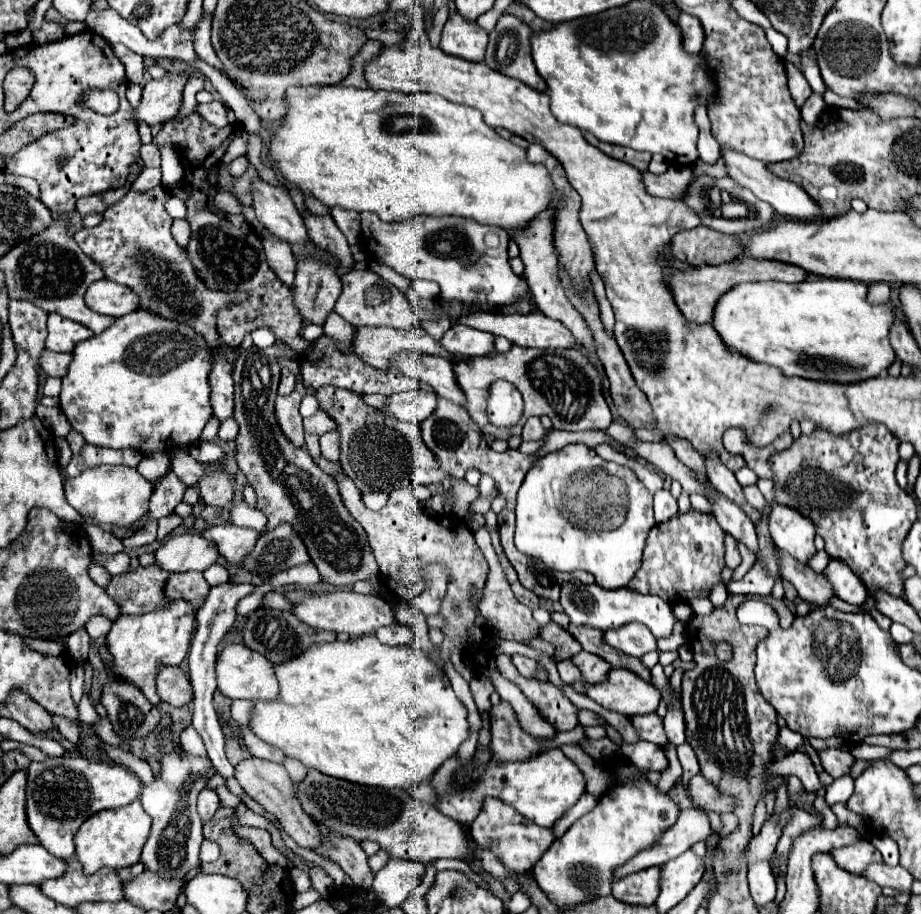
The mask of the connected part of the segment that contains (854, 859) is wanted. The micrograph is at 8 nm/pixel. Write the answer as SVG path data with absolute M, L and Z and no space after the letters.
M858 840L844 848L834 848L830 854L840 868L854 874L860 874L870 862L882 862L882 854L868 840Z

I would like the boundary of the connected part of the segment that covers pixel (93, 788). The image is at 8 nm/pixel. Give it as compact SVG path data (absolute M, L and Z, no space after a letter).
M48 758L30 764L26 790L26 818L38 842L54 856L70 860L74 856L72 838L80 824L100 810L120 808L136 800L140 780L126 768L90 762L88 758Z

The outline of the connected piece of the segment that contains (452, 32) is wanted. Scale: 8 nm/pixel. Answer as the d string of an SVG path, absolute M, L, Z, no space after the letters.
M460 12L448 16L440 40L440 48L444 52L470 62L482 62L486 44L488 44L488 32L482 30L478 22L462 18Z

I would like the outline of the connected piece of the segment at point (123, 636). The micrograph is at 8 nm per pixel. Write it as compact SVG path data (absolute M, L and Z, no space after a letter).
M168 600L166 606L140 616L120 614L120 620L114 620L112 630L106 636L108 650L114 656L112 672L124 680L134 682L144 692L144 696L150 700L152 706L160 704L160 698L154 686L158 664L180 664L184 660L196 626L194 614L196 614L196 608L192 602Z

